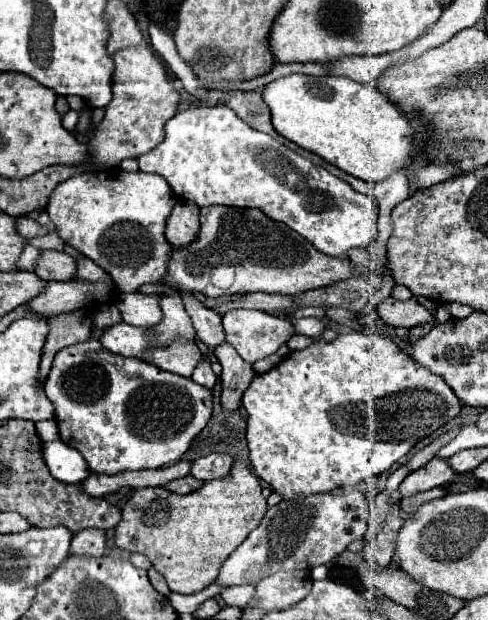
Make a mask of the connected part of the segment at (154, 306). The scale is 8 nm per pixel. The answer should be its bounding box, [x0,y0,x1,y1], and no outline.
[118,292,162,326]

